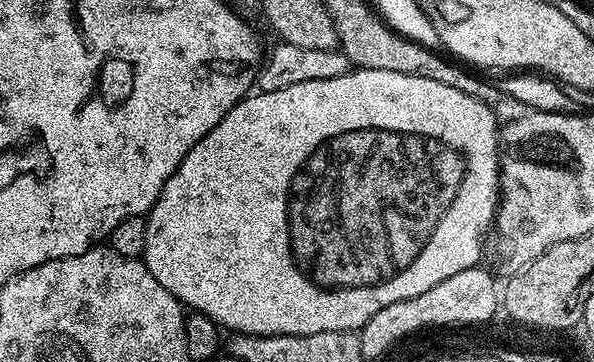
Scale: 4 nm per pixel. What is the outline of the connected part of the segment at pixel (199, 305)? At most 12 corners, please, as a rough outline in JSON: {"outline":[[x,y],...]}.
{"outline":[[360,68],[247,95],[146,216],[244,336],[475,267],[495,109]]}

